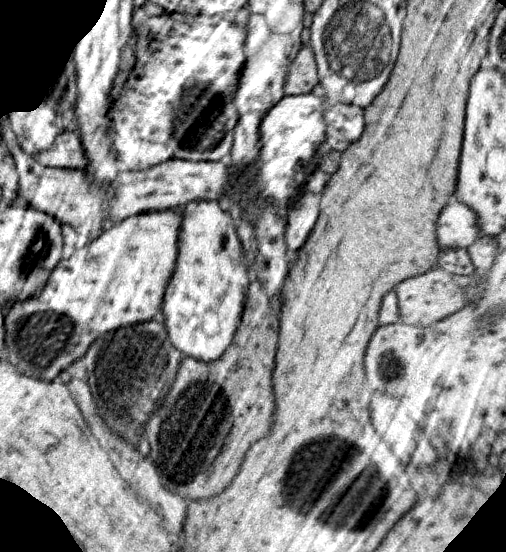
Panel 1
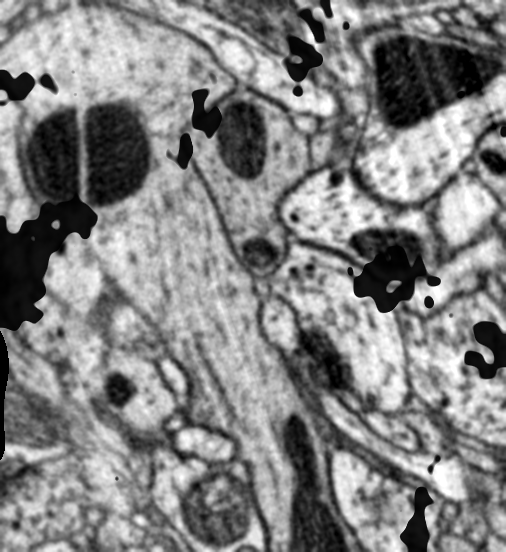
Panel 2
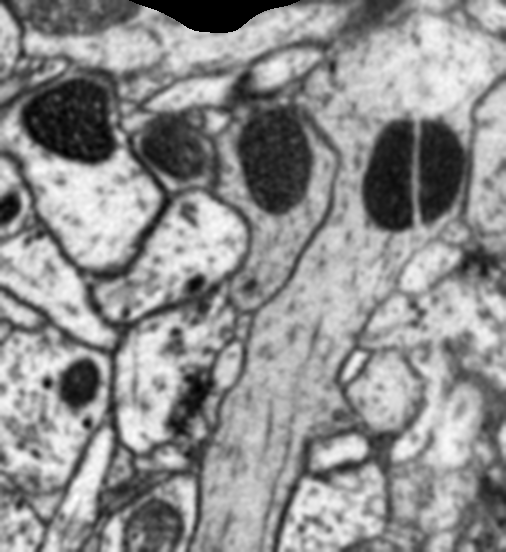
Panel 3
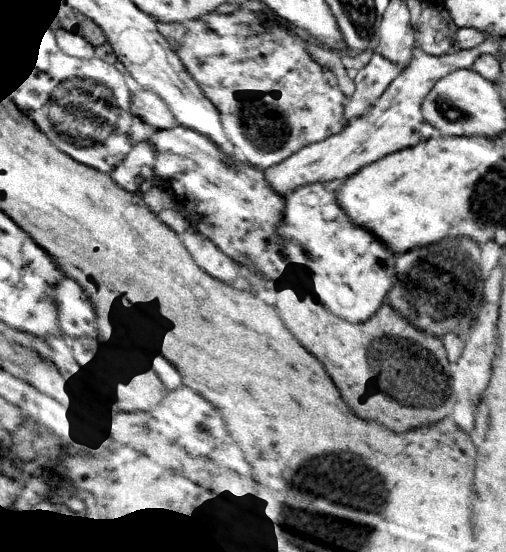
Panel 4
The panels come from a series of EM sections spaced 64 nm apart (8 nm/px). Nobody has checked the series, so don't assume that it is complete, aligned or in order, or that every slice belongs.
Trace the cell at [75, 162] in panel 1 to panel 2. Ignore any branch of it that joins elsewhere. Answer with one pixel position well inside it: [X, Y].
[468, 269]

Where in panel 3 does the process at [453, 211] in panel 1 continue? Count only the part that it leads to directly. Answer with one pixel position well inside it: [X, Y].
[348, 449]

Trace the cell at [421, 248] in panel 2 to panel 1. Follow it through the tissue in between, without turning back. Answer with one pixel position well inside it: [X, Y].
[203, 300]

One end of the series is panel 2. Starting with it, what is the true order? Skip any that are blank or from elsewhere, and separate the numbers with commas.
2, 3, 4, 1

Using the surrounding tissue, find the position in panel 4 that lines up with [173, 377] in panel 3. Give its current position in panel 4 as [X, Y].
[219, 206]

